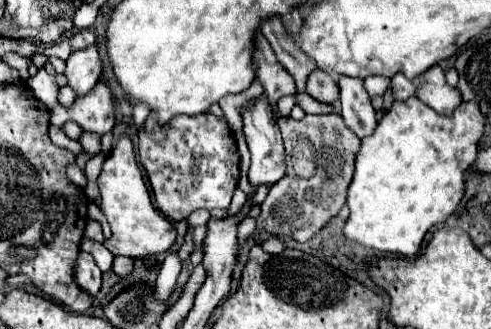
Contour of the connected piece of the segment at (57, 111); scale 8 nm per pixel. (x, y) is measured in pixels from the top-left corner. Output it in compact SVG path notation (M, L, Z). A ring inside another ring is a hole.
M98 81L94 91L84 95L82 99L76 99L76 103L66 109L62 105L56 105L50 111L52 119L50 123L56 127L64 125L64 119L76 121L84 131L94 131L98 135L104 135L112 131L114 127L114 103L112 103L112 91L106 85L106 81Z

